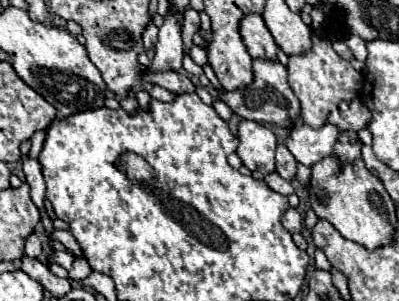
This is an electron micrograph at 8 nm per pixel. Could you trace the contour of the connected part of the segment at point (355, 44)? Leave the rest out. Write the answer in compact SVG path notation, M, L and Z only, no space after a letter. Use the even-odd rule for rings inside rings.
M344 35L344 43L348 45L348 49L352 51L354 59L358 61L366 61L366 41L360 39L358 35Z

